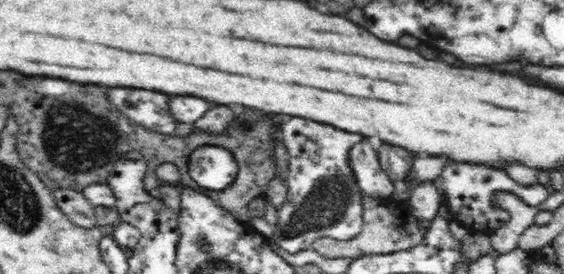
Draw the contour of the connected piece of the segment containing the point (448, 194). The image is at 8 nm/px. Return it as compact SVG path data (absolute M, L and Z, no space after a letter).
M452 164L450 168L444 166L441 170L442 188L444 188L444 203L453 214L453 220L459 221L469 233L490 234L502 224L510 220L510 213L501 208L493 208L489 198L495 190L508 191L522 199L528 206L538 206L546 200L546 190L542 186L522 186L514 179L507 177L502 170L488 170L484 166L470 166L470 164Z

